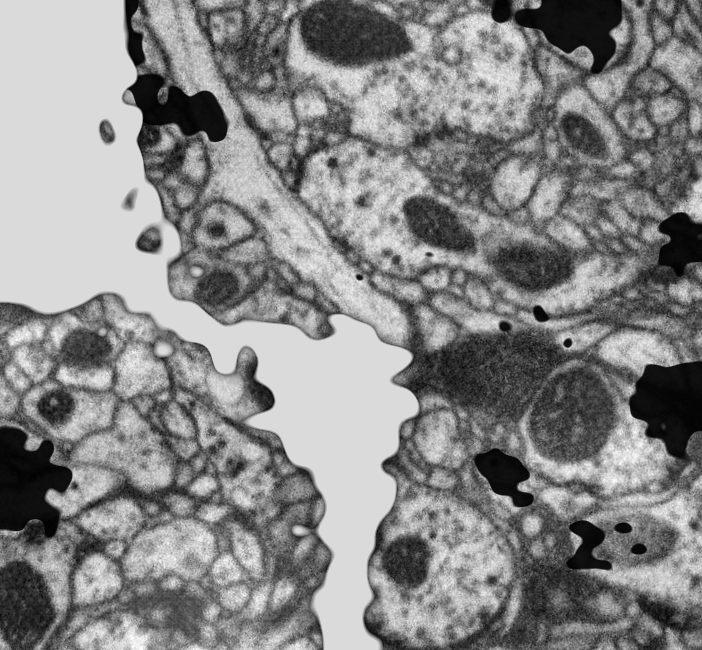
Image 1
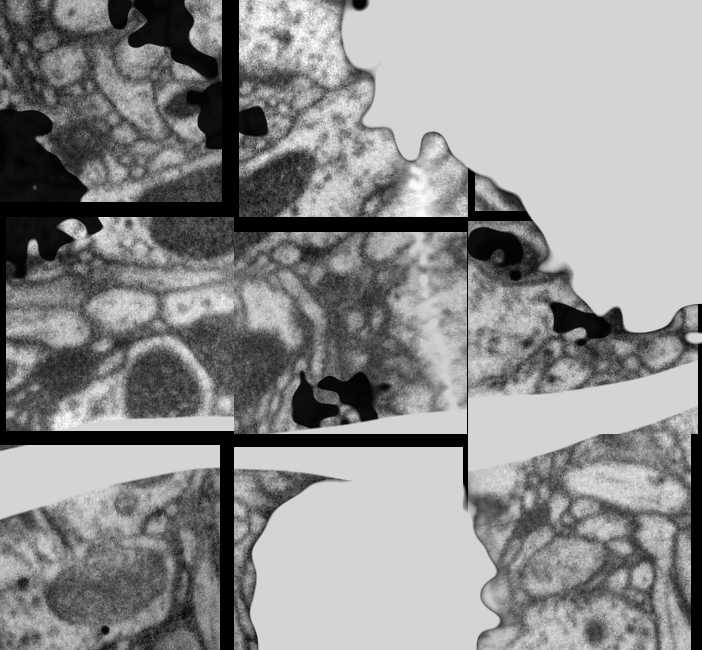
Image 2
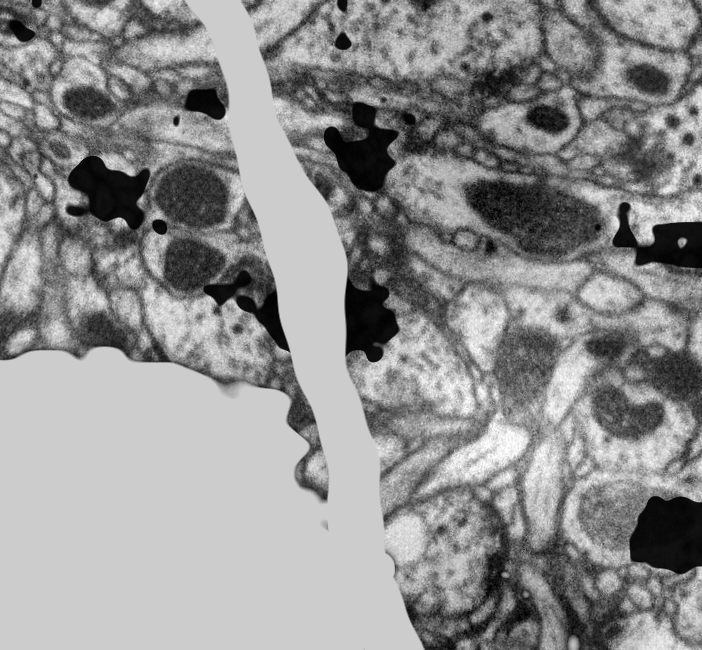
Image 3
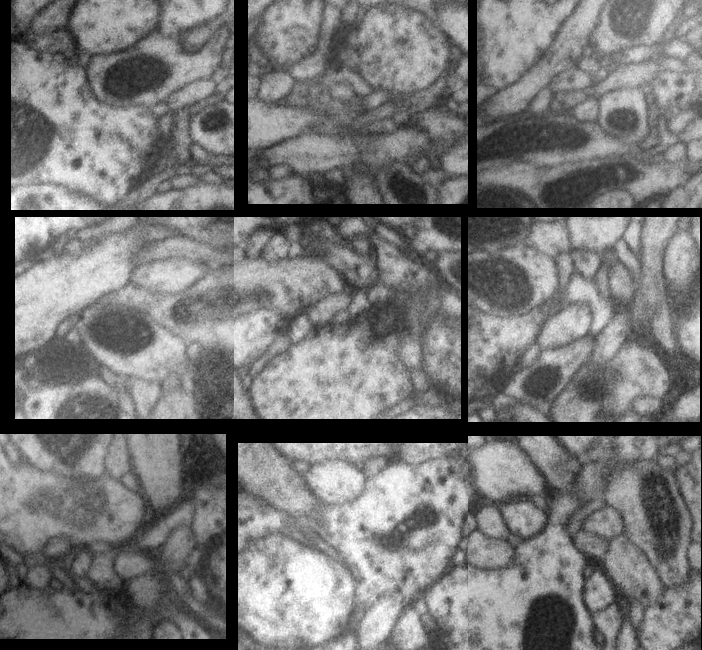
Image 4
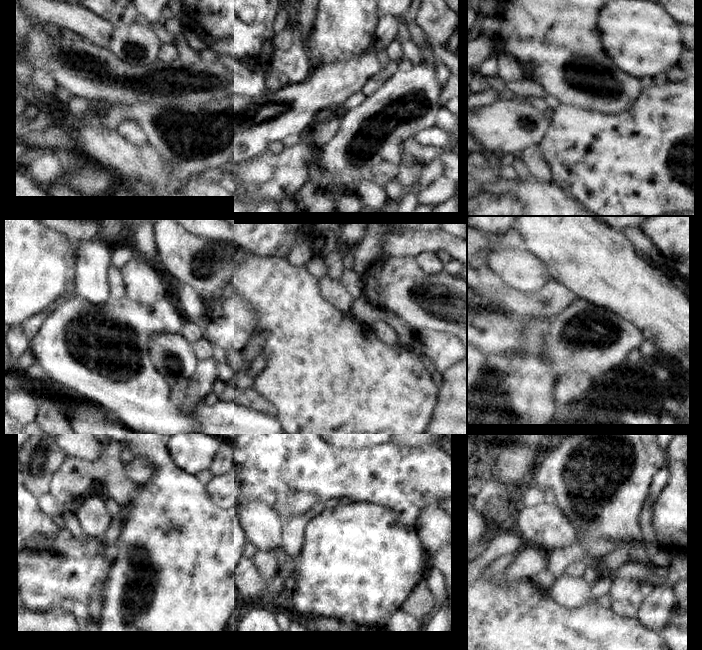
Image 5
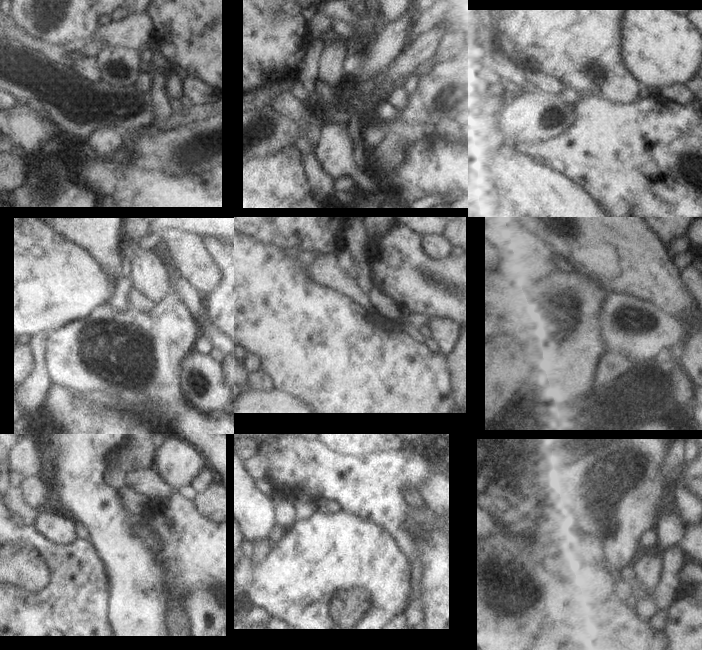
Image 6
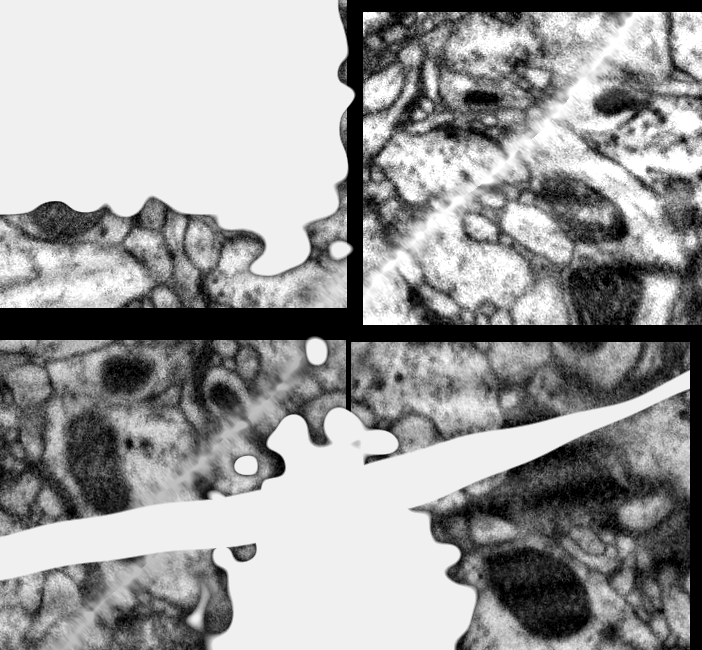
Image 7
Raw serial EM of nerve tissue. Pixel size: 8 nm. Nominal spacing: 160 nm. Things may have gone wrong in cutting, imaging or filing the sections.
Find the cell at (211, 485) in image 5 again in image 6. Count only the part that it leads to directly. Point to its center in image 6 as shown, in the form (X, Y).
(215, 502)

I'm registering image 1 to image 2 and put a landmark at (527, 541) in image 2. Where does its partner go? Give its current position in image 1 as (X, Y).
(214, 522)

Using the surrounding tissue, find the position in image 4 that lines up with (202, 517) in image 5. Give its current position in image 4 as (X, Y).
(495, 577)

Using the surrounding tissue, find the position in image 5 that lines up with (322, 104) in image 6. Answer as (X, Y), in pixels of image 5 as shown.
(302, 97)

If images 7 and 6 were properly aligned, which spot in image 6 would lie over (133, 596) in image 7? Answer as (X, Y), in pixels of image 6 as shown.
(68, 535)

